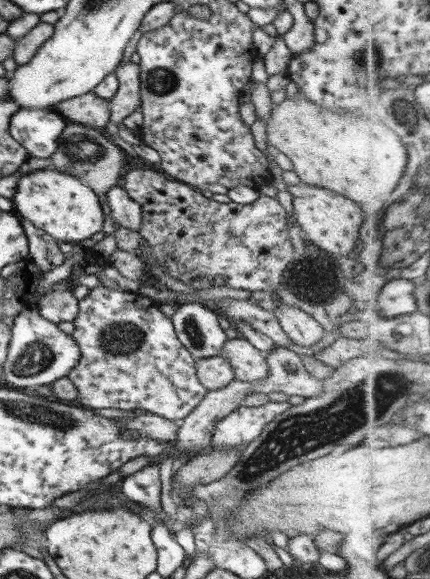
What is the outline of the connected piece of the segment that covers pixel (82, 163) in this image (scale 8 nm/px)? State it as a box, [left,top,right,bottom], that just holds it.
[50,123,126,215]

